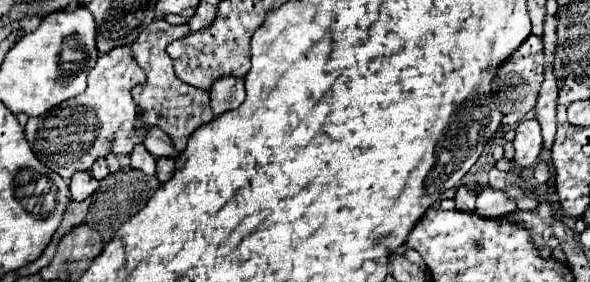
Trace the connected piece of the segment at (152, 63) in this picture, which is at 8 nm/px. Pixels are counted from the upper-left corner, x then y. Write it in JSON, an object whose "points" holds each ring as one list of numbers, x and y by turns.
{"points":[[154,21,132,43,134,57,148,77,148,81,144,85,138,85,136,89,132,89,132,97,134,97,138,109,144,117,140,127,144,127,144,129,160,127,166,135,170,135,178,153,182,153,186,149,186,141,198,125,214,119,208,91,198,89,198,87,190,87,190,85,175,77,173,61,166,53,166,47,170,45,170,41,188,37,190,33,192,33,192,29,188,25,170,25,166,21]]}

